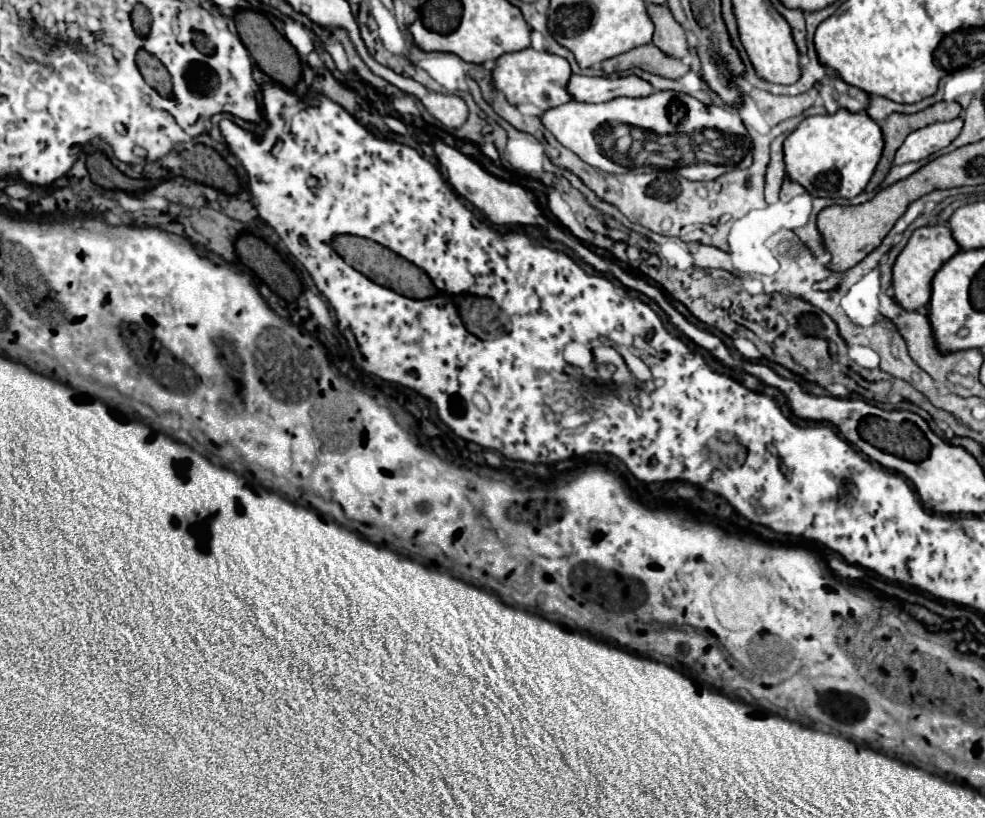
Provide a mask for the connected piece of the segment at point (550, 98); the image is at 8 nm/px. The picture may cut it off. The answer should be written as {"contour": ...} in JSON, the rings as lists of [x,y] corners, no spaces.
{"contour":[[[525,48],[497,58],[497,64],[491,70],[491,84],[497,92],[505,94],[507,102],[513,106],[533,102],[537,108],[547,110],[573,100],[565,90],[569,76],[571,76],[571,68],[565,58],[555,56],[551,52],[537,52],[533,48]]]}

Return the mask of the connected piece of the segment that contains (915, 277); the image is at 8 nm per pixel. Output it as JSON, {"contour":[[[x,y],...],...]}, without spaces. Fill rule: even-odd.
{"contour":[[[923,226],[917,228],[907,246],[901,250],[901,254],[897,256],[895,264],[893,264],[893,290],[895,296],[893,300],[899,306],[905,306],[905,310],[919,310],[923,308],[929,298],[931,298],[931,280],[935,276],[935,272],[951,258],[959,252],[957,242],[951,236],[951,230],[947,226]]]}

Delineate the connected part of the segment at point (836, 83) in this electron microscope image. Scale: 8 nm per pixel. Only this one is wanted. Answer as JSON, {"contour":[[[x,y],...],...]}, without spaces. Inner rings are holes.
{"contour":[[[833,76],[827,86],[819,86],[819,94],[821,94],[829,114],[835,114],[841,108],[845,108],[849,112],[865,112],[869,106],[869,100],[871,100],[871,94],[845,84],[837,76]]]}

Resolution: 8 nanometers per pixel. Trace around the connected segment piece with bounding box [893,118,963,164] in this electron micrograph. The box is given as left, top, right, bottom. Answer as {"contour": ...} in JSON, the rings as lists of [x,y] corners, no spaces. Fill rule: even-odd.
{"contour":[[[955,118],[949,122],[935,122],[929,124],[921,130],[913,130],[901,144],[901,148],[895,154],[895,164],[905,164],[905,162],[915,162],[931,156],[933,152],[939,152],[941,148],[949,146],[961,132],[963,120]]]}

